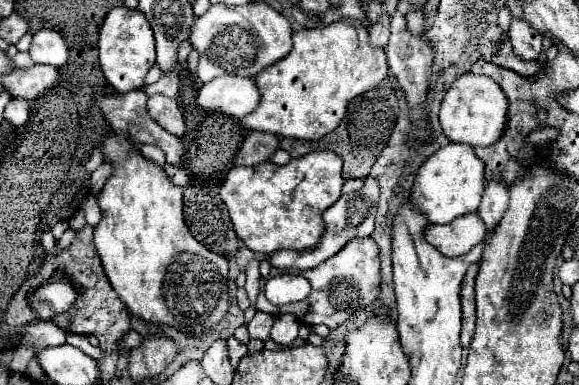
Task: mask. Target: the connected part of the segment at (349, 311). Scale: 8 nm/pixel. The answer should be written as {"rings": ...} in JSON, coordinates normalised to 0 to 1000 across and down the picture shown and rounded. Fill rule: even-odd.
{"rings":[[[610,618],[589,644],[579,665],[565,670],[558,686],[551,686],[541,701],[523,701],[516,706],[527,717],[537,738],[537,764],[534,779],[520,779],[509,790],[496,795],[472,795],[468,784],[458,779],[454,748],[447,758],[447,774],[440,784],[444,805],[482,821],[482,816],[506,816],[516,826],[520,842],[527,847],[544,847],[544,842],[561,842],[568,852],[582,852],[592,836],[599,836],[617,805],[637,795],[651,769],[655,769],[655,738],[658,738],[658,712],[655,712],[655,649],[644,618]]]}

